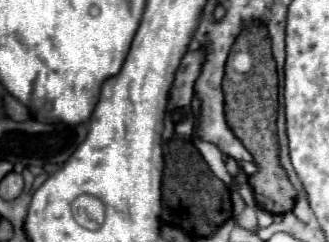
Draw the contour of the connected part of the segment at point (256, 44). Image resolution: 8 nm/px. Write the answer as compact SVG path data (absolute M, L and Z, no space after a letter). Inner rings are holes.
M261 23L249 25L235 41L233 53L243 51L243 43L247 53L253 57L253 69L245 75L237 73L231 65L225 69L225 79L223 79L223 93L225 93L225 115L231 131L243 141L247 151L255 157L255 163L259 167L257 175L249 177L249 183L255 191L257 203L277 215L277 213L289 213L295 205L295 189L289 183L285 171L279 167L279 147L277 147L277 69L275 69L275 59L271 55L271 43L267 29Z

